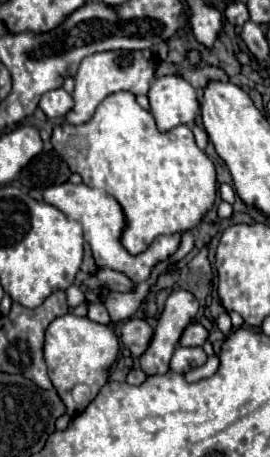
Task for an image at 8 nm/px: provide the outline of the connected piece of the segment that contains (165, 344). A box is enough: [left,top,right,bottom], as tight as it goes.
[139,290,199,376]

